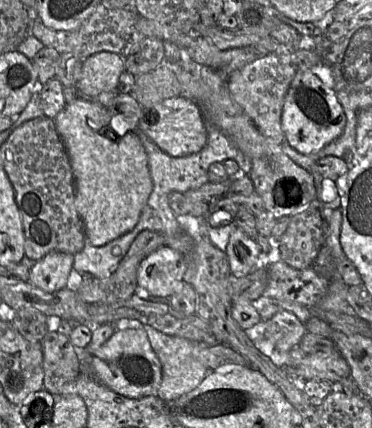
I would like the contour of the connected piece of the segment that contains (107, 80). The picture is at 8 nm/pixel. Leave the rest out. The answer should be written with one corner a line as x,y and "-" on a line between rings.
113,52
95,53
83,60
76,88
84,97
117,91
119,77
124,70
120,55

